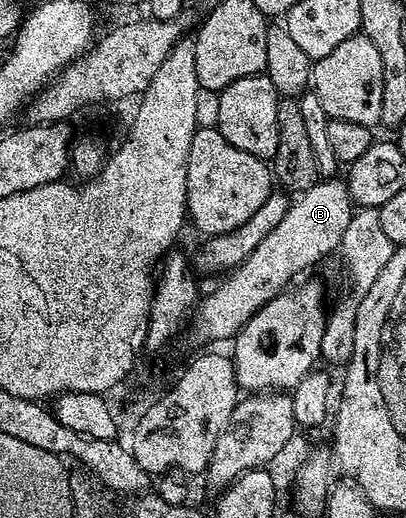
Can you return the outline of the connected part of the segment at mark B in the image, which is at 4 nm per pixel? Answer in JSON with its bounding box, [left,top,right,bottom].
[188,178,356,343]

